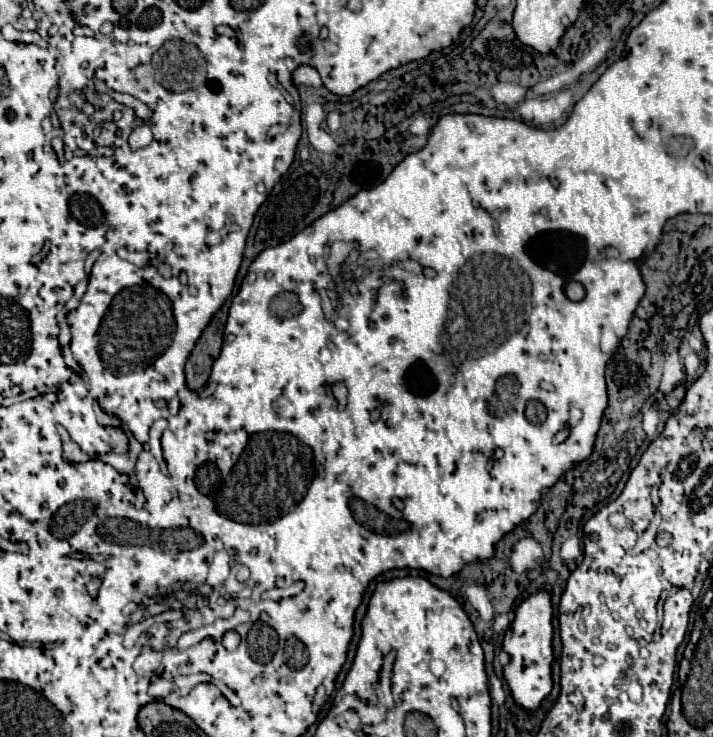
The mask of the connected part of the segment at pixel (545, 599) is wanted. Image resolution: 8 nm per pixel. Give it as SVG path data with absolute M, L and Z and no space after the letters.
M538 592L518 606L516 620L504 636L504 650L510 656L510 662L504 666L504 680L516 704L528 712L538 710L542 700L552 692L552 632L550 594Z

